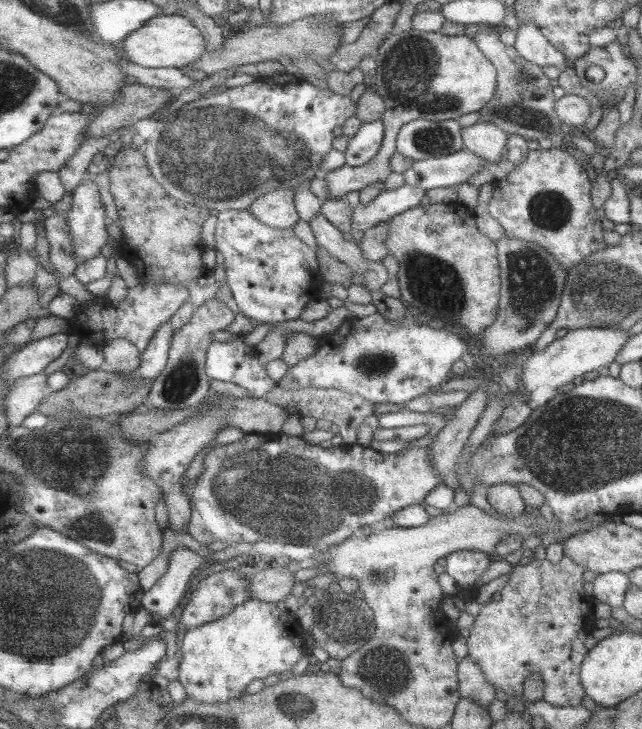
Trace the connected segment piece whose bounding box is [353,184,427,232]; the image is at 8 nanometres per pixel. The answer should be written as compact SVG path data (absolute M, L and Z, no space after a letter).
M408 184L396 190L384 189L370 204L359 204L354 209L354 232L368 232L374 226L419 206L426 193L423 189Z

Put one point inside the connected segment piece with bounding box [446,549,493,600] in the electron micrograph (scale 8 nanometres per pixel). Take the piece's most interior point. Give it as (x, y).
(465, 566)

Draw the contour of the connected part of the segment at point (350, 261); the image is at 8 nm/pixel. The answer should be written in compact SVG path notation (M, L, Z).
M322 212L318 218L311 221L311 227L317 236L317 241L332 256L342 260L354 272L354 276L359 275L363 278L363 285L368 288L380 288L385 286L389 273L380 262L380 272L374 270L374 262L365 256L365 252L355 245L354 241L348 241L344 238L344 232L335 226Z

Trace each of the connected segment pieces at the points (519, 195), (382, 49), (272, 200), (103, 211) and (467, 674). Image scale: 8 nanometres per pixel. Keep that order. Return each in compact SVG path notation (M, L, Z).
M533 150L504 179L496 180L491 202L487 210L506 232L506 237L540 244L567 271L578 265L586 256L607 246L603 238L602 222L591 200L593 182L584 166L565 150Z
M413 27L407 30L398 30L392 32L389 38L385 38L380 43L374 58L377 69L373 81L377 93L382 96L385 102L385 113L381 118L385 124L385 140L372 162L361 167L346 164L342 168L324 174L329 186L329 199L346 200L350 192L360 192L374 183L384 183L390 174L393 174L390 159L397 151L397 135L410 120L458 120L462 114L478 112L496 92L497 70L495 66L482 53L477 42L465 34L448 36L442 31L421 31Z
M294 189L270 192L257 199L250 210L263 224L276 229L294 229L301 220Z
M88 181L72 193L73 207L67 212L67 220L74 236L75 256L79 264L85 264L94 258L102 255L102 248L111 242L110 219L107 212L105 201L102 197L100 185L96 182Z
M464 656L457 665L457 678L459 679L459 694L461 698L473 701L480 707L488 709L496 699L496 690L486 681L485 675L470 659Z

